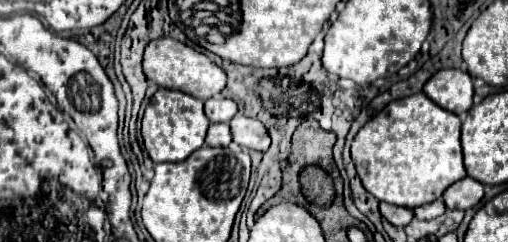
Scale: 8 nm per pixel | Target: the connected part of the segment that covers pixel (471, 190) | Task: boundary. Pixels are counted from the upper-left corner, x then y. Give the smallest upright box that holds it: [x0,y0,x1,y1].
[442,176,484,210]

